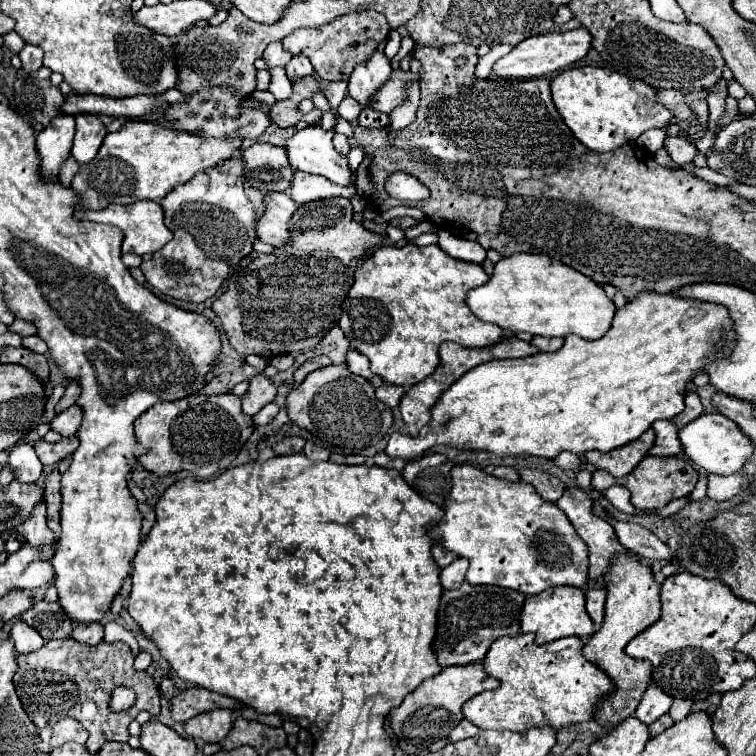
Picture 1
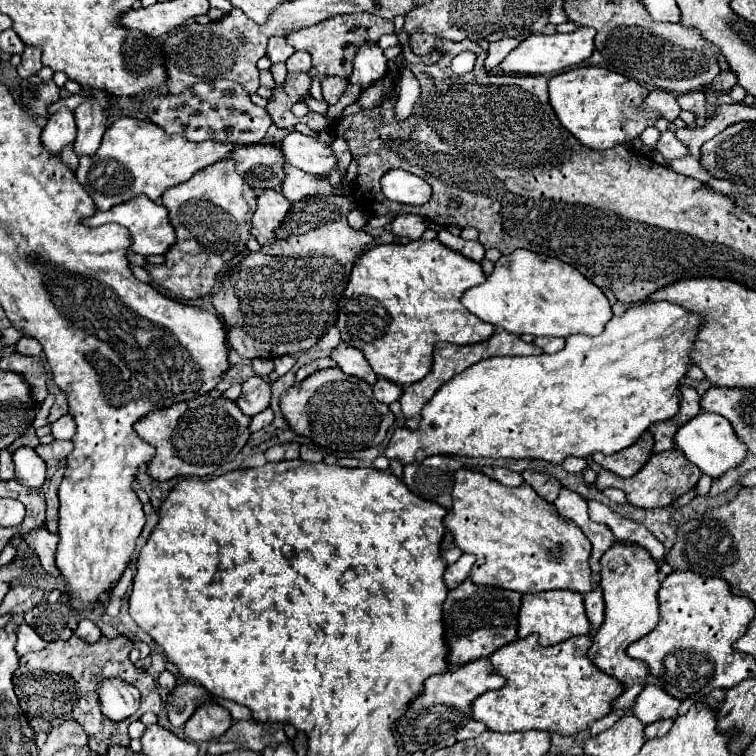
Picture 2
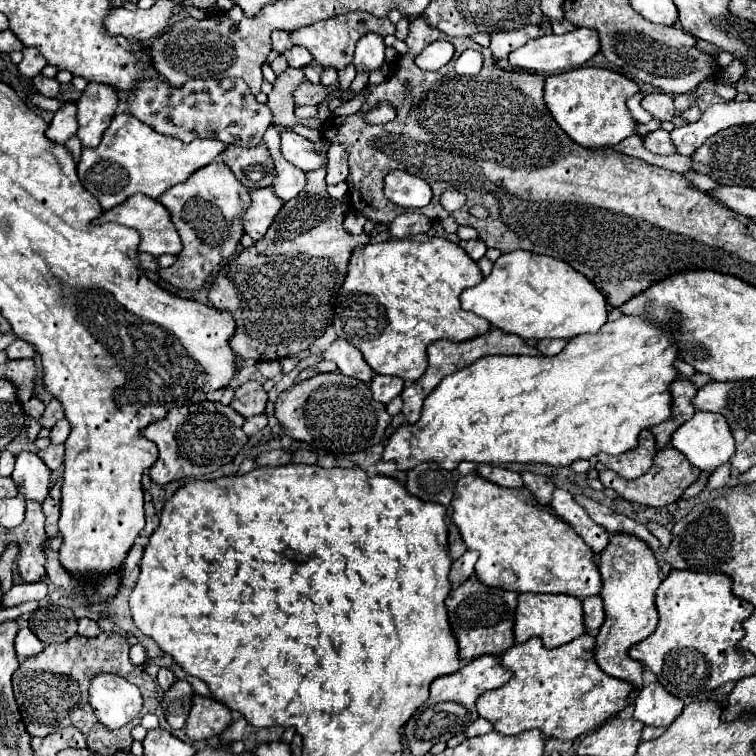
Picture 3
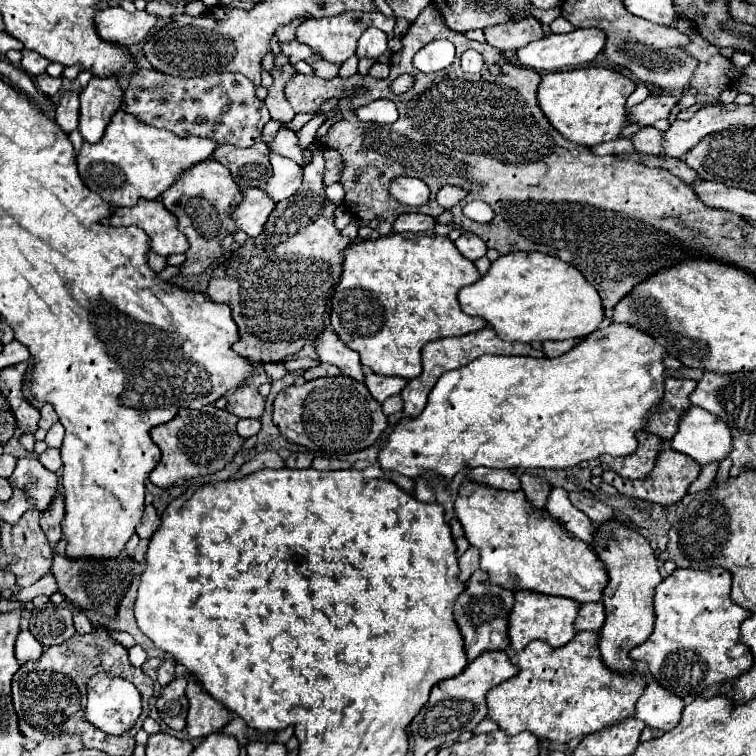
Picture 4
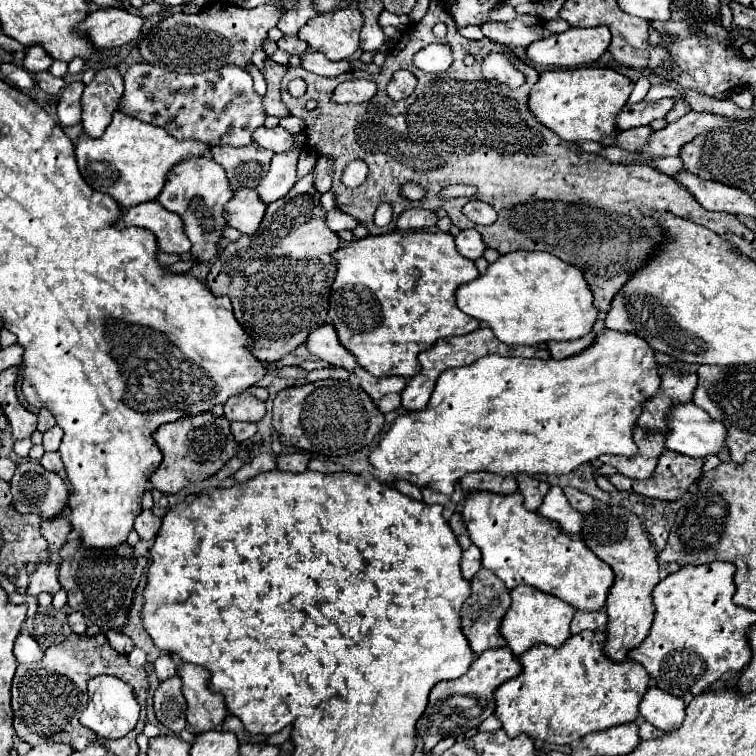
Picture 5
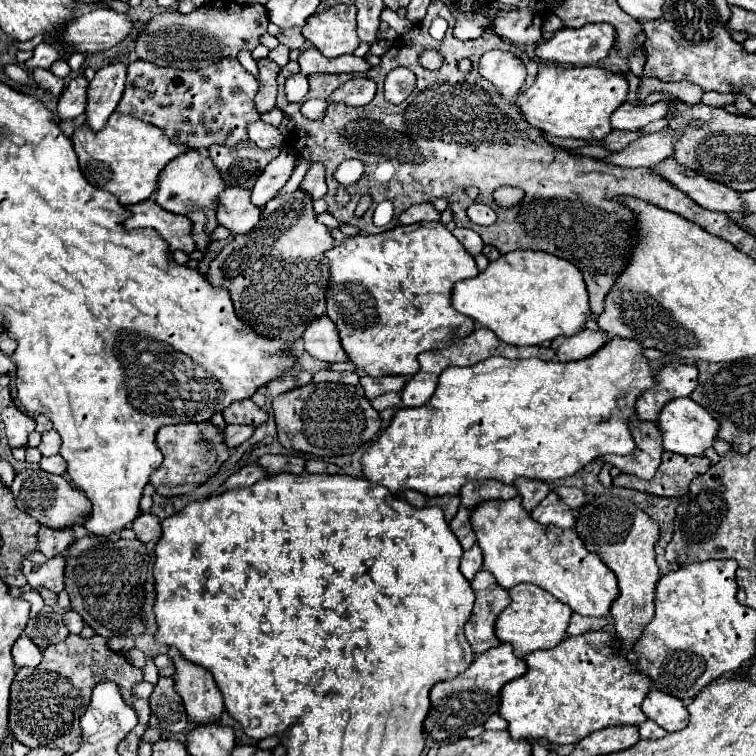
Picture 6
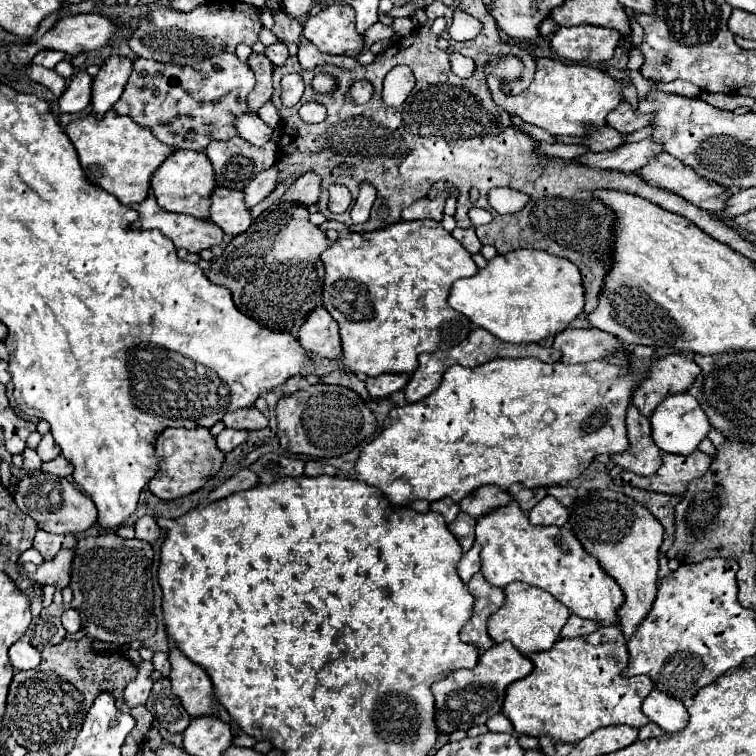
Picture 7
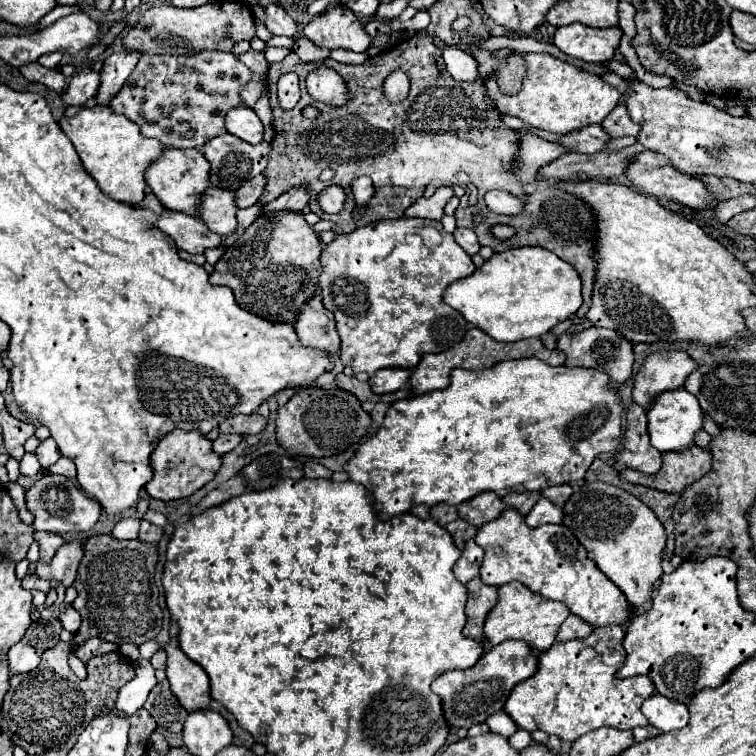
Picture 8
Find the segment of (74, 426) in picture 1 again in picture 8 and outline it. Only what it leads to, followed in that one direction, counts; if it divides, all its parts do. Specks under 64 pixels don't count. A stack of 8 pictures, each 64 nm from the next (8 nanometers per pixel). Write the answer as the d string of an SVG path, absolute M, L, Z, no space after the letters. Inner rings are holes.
M52 438L44 440L36 450L36 458L44 470L48 470L52 464L56 464L56 460L60 458L60 450L56 448L56 442Z

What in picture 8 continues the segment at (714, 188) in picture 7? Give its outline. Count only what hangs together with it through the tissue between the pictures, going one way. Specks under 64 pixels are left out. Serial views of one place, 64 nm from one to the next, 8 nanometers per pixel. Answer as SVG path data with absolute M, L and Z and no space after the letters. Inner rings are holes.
M640 152L636 156L630 158L626 170L624 170L624 176L626 180L642 194L650 194L650 196L656 196L662 204L668 200L670 202L678 202L678 204L684 204L688 208L698 208L698 210L704 210L704 208L712 208L714 202L708 202L708 192L704 188L704 184L696 178L690 178L688 174L680 174L680 170L676 170L672 164L668 164L668 160L664 160L664 156L660 154L654 154L654 152Z

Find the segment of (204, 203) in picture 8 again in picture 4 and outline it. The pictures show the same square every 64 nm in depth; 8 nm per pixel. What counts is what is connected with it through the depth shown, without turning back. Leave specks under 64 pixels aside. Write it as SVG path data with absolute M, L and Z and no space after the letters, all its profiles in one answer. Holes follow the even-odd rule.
M246 188L242 190L242 202L232 210L232 220L236 228L252 238L262 232L264 220L268 220L272 208L274 200L268 200L268 196L264 196L264 190Z

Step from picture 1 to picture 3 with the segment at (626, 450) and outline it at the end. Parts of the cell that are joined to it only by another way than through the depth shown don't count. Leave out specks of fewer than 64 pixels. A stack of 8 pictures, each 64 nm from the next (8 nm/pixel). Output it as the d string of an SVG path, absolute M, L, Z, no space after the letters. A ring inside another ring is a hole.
M642 430L640 432L640 444L638 448L624 452L620 456L610 456L610 454L598 454L598 460L614 470L616 474L620 474L622 478L638 478L642 474L648 472L648 468L652 466L652 460L656 456L656 438L652 436L650 430Z

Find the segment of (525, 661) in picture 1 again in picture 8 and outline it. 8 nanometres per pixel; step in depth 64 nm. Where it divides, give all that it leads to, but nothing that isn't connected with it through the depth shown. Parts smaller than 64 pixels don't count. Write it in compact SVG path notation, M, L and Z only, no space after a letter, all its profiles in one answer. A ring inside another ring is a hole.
M608 626L594 628L594 632L582 640L556 642L538 656L538 672L514 688L504 710L512 716L518 728L556 734L566 742L574 742L582 734L602 726L618 730L646 726L648 720L642 716L640 706L656 688L652 688L652 680L648 676L626 680L614 676L624 664L622 640L622 628Z

